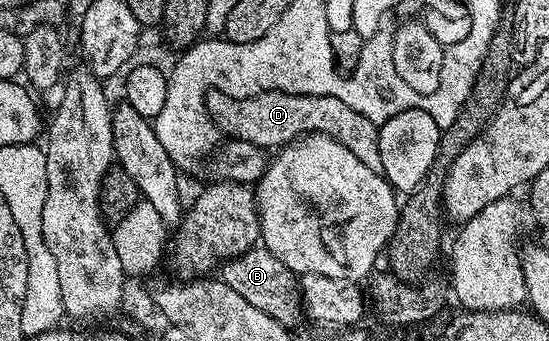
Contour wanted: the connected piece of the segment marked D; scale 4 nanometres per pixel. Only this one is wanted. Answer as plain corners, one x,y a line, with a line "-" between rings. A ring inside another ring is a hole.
211,90
208,92
206,110
209,120
223,134
225,131
225,136
250,141
250,145
279,149
293,143
301,135
329,135
334,141
346,145
346,149
350,149
350,153
354,153
362,165
382,172
382,157
378,153
379,126
362,113
350,109
346,101
338,101
338,97
295,95
285,91
261,91
251,97
237,97

